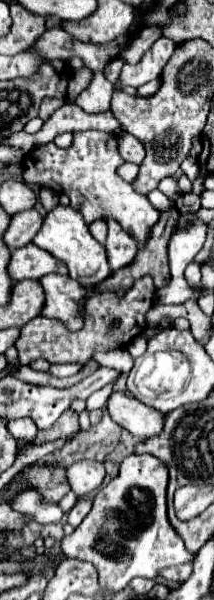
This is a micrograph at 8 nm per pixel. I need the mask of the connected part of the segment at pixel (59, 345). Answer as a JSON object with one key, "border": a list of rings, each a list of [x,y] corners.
{"border":[[[142,277],[134,281],[124,295],[116,295],[114,291],[100,291],[100,293],[94,291],[86,303],[86,325],[82,327],[82,331],[76,331],[76,333],[66,331],[66,327],[62,327],[54,319],[46,319],[46,317],[32,319],[30,323],[26,323],[26,327],[22,327],[20,339],[16,341],[20,363],[32,363],[38,357],[44,357],[48,363],[86,363],[98,351],[112,351],[112,349],[126,347],[134,337],[138,337],[146,329],[146,313],[154,303],[154,293],[156,293],[156,287],[150,277]]]}

